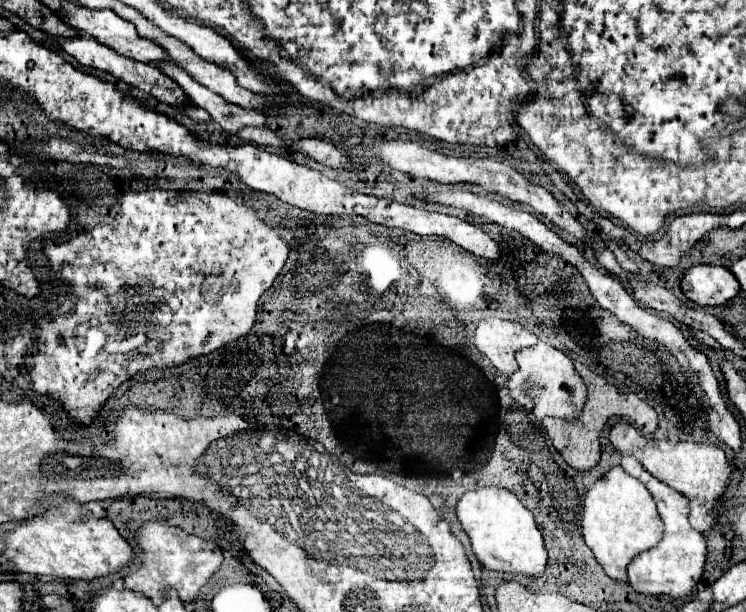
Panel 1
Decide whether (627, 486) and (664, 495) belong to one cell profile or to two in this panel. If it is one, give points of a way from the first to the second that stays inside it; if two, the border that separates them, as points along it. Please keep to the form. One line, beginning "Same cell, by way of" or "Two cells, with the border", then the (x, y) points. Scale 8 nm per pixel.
Two cells, with the border (619, 465), (631, 477), (641, 481), (655, 500), (657, 511), (664, 523), (664, 535), (661, 542), (653, 549)

